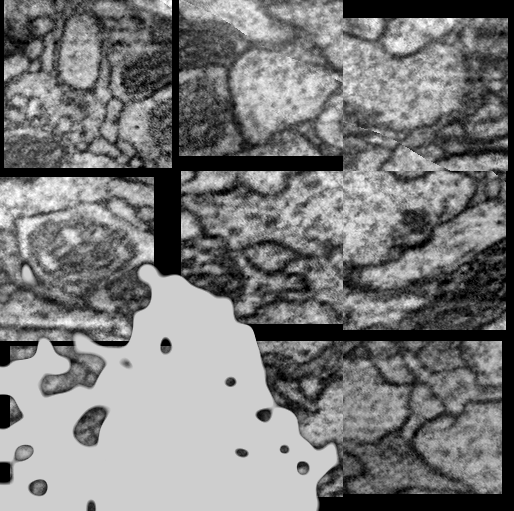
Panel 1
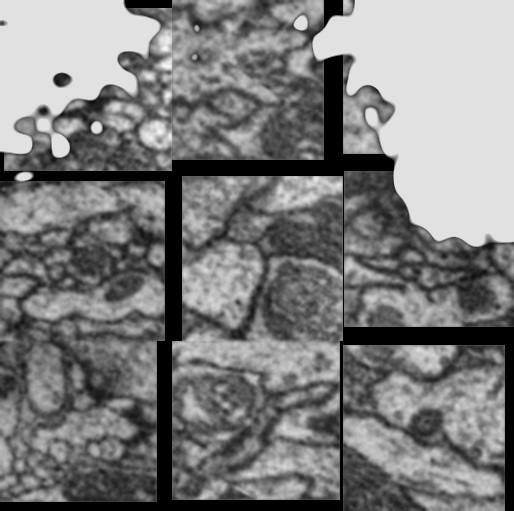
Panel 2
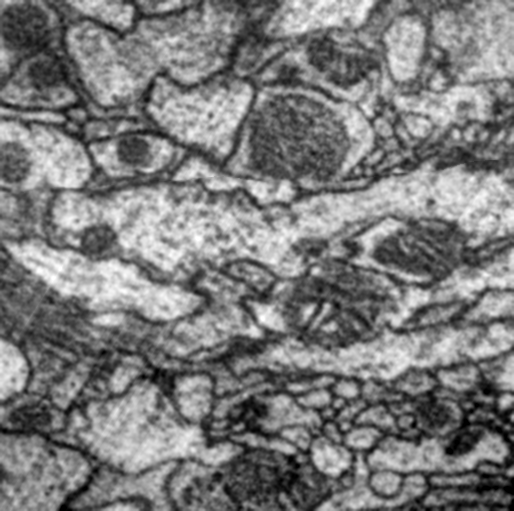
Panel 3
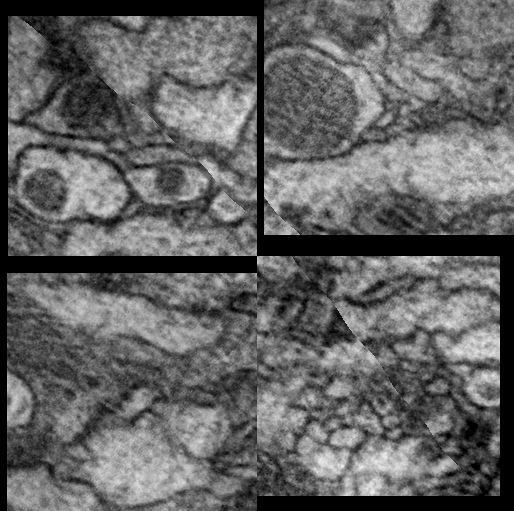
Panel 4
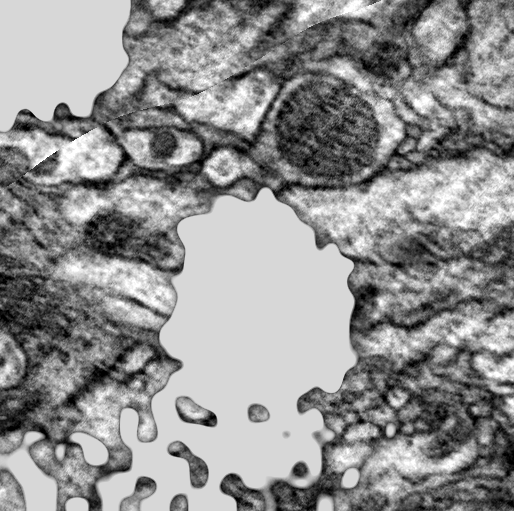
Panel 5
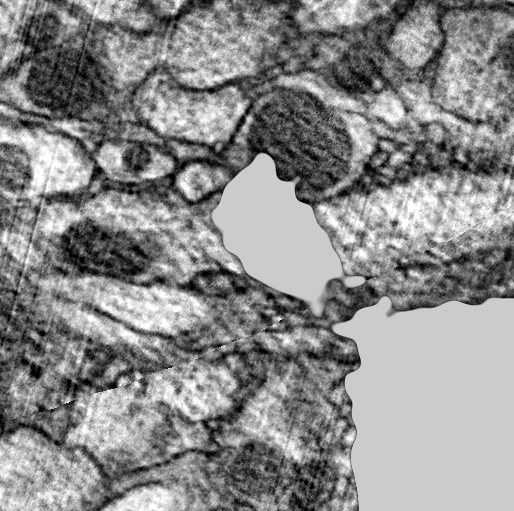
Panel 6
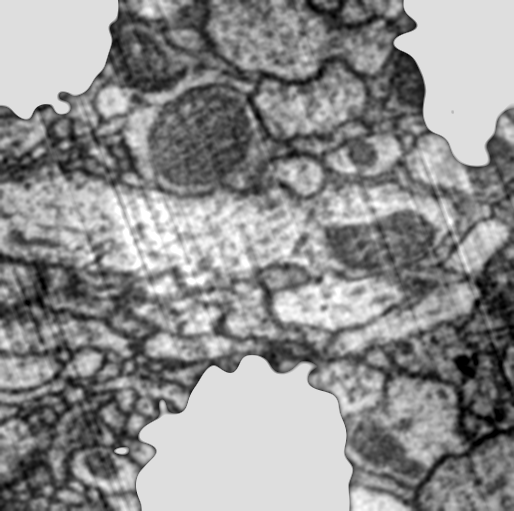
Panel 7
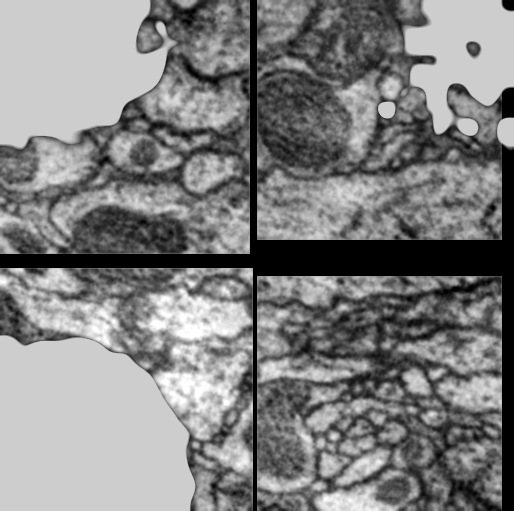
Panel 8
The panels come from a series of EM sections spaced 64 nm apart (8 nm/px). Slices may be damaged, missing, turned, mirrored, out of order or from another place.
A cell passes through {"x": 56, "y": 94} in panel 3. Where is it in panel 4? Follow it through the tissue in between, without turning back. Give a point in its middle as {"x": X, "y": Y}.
{"x": 83, "y": 108}

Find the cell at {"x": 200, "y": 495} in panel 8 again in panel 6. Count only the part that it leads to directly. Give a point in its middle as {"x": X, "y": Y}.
{"x": 190, "y": 469}

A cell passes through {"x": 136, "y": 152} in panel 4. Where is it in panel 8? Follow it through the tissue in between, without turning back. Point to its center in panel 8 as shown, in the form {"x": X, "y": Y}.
{"x": 288, "y": 121}

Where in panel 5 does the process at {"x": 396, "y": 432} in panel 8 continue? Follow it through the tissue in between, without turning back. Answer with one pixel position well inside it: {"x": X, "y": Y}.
{"x": 408, "y": 413}

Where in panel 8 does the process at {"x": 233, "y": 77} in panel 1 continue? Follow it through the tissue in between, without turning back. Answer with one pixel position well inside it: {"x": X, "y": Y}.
{"x": 170, "y": 94}

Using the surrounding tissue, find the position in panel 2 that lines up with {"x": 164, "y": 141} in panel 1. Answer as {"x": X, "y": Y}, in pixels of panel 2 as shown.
{"x": 329, "y": 321}

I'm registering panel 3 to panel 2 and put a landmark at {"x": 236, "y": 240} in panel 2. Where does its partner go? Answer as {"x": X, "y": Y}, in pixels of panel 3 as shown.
{"x": 227, "y": 74}

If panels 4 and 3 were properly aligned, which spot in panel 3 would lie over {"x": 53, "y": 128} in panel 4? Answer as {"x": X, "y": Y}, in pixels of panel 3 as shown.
{"x": 16, "y": 101}

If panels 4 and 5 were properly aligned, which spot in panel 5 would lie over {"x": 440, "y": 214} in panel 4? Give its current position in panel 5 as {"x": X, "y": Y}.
{"x": 461, "y": 241}

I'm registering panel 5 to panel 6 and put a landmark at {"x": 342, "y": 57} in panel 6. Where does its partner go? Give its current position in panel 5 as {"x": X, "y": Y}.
{"x": 370, "y": 43}

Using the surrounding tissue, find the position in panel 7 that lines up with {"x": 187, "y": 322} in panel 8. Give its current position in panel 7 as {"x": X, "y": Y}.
{"x": 322, "y": 310}

